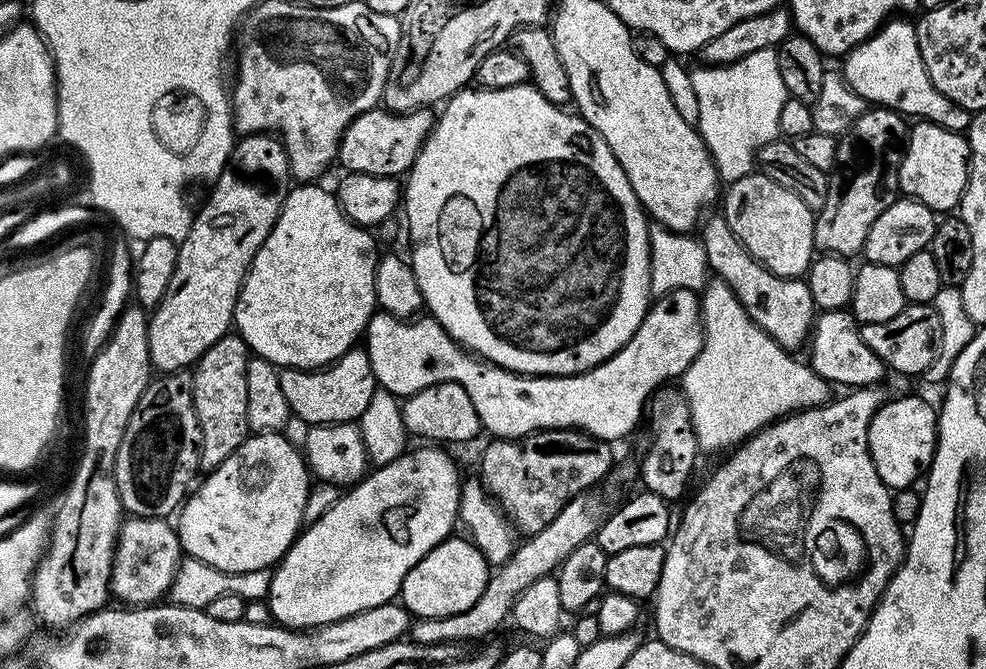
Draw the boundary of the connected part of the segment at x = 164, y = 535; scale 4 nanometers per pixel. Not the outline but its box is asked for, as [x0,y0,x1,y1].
[111,516,182,606]

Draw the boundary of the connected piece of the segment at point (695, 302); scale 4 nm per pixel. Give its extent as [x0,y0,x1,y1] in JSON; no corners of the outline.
[362,289,704,442]

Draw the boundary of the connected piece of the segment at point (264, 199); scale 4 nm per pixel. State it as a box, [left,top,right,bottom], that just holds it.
[148,132,290,374]

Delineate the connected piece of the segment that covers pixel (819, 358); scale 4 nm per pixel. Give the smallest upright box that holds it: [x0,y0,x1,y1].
[810,308,886,389]

